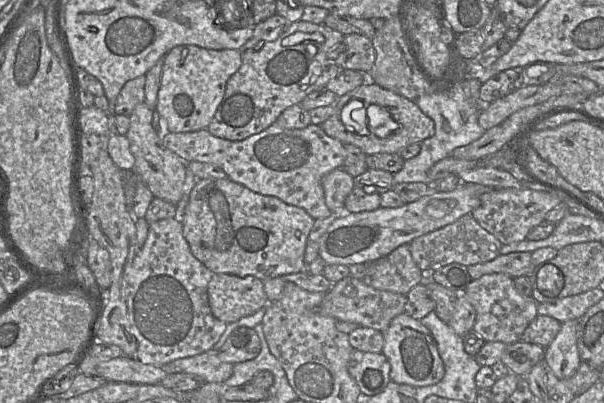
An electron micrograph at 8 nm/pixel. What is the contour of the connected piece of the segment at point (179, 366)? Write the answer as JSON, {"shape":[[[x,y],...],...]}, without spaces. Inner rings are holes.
{"shape":[[[214,348],[201,354],[176,359],[161,368],[167,373],[194,374],[204,383],[223,384],[233,373],[234,364],[219,359],[218,351]]]}

